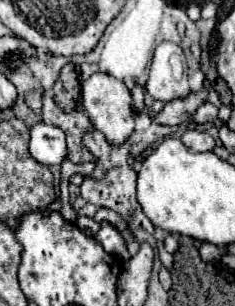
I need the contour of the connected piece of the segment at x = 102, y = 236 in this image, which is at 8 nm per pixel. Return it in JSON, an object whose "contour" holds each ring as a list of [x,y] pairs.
{"contour":[[[108,221],[100,223],[100,231],[96,233],[96,241],[104,247],[106,253],[110,253],[114,257],[120,257],[122,261],[130,261],[132,255],[126,247],[126,241],[112,223],[108,223]]]}

